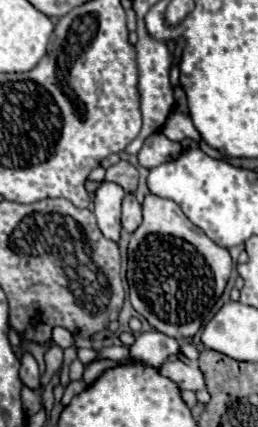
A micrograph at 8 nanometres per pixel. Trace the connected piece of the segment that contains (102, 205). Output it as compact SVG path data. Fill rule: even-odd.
M102 181L94 193L94 215L98 219L100 231L108 237L118 241L120 237L120 203L124 199L124 189L116 187L116 183Z

